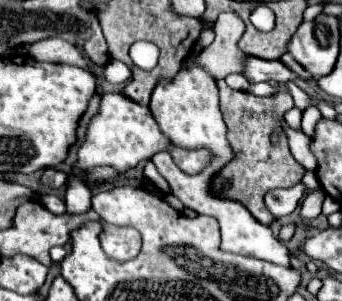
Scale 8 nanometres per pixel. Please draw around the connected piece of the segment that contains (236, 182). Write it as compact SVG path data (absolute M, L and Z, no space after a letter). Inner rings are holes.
M224 79L217 81L219 90L219 106L228 129L230 144L236 152L236 158L224 166L224 170L214 178L214 192L218 196L228 196L232 200L240 200L254 216L260 216L262 224L276 222L274 216L266 210L264 194L274 188L288 188L302 180L304 168L294 160L284 130L280 122L285 113L294 107L292 96L288 92L276 96L260 97L250 92L232 90ZM272 133L278 133L278 143L272 144Z

